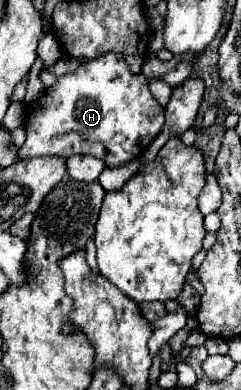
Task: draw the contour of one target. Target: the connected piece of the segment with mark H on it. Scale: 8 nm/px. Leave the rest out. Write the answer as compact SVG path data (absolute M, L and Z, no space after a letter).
M101 55L101 59L93 59L93 63L83 63L77 71L57 77L57 81L47 87L31 105L25 105L25 145L19 149L21 159L39 157L39 155L73 155L87 153L97 155L105 161L107 167L119 167L149 147L149 143L161 133L165 117L165 109L153 99L147 87L147 77L143 73L131 73L125 59L121 55Z

